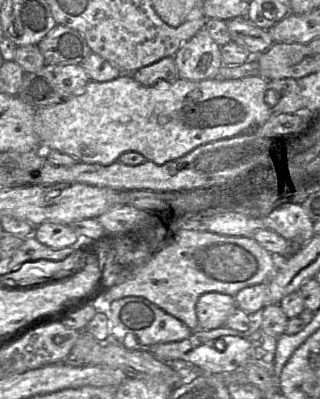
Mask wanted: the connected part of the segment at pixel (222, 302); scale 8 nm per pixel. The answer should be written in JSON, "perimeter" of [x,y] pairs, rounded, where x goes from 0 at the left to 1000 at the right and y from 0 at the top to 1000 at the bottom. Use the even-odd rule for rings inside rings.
{"perimeter":[[[644,732],[613,759],[622,822],[663,827],[706,812],[709,797],[741,769],[734,744],[684,732]]]}

